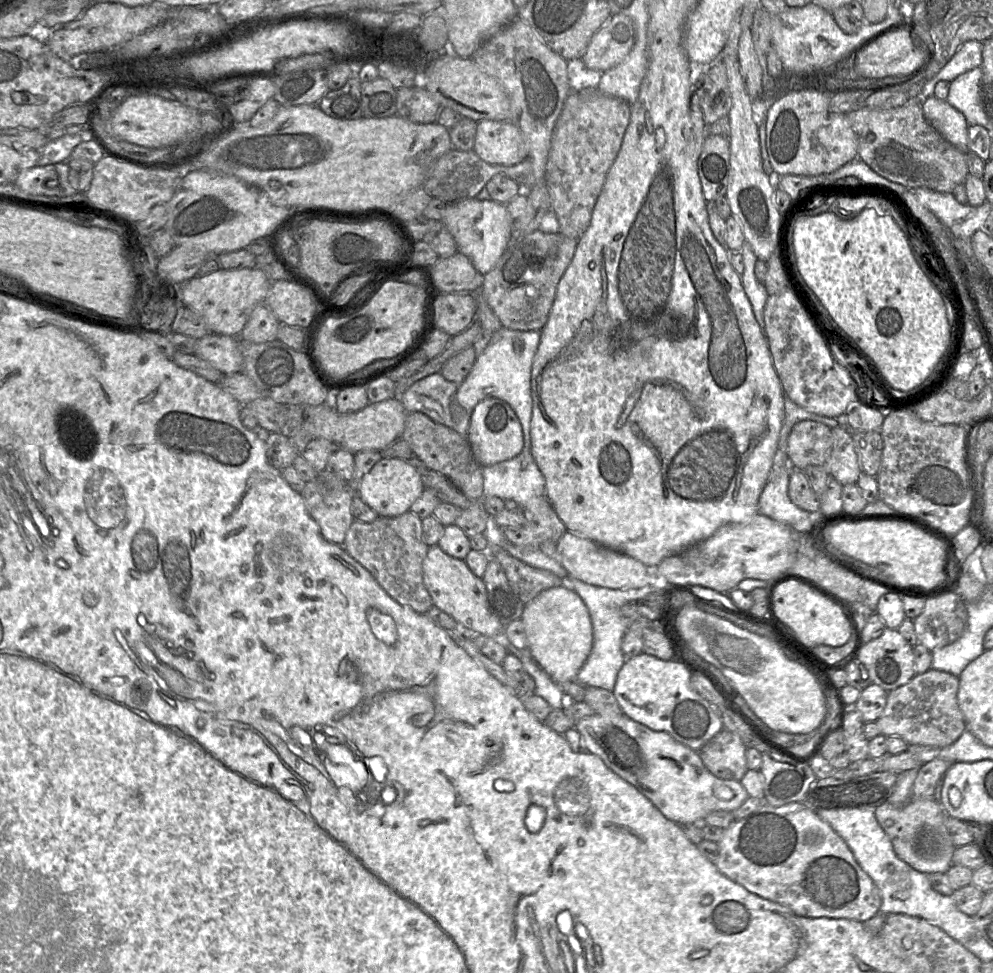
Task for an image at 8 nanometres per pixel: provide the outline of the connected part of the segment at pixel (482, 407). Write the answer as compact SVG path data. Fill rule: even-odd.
M497 398L484 399L475 406L470 417L467 440L481 467L512 459L523 448L523 432L517 415L508 403Z

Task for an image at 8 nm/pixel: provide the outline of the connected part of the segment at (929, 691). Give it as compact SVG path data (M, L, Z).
M933 668L916 674L908 683L887 692L885 707L875 721L885 737L899 736L908 745L942 748L955 742L966 730L957 701L959 678Z

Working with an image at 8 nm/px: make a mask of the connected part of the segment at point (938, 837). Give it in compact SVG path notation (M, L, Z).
M918 799L905 806L892 806L885 801L875 808L874 814L902 861L923 873L946 873L950 868L956 847L947 832L940 803L934 799Z

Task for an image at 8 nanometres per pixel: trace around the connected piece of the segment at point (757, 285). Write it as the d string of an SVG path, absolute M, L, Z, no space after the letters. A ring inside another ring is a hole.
M745 242L742 246L741 253L744 261L742 285L751 303L755 319L761 329L764 329L764 307L768 298L768 293L764 284L760 283L755 276L757 256L748 242Z

